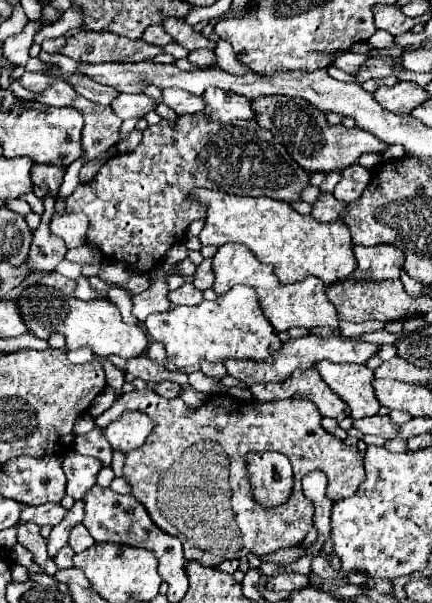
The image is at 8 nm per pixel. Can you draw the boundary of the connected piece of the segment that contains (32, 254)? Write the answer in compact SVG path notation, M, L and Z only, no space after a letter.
M55 197L43 199L45 213L41 215L41 225L35 231L31 251L29 251L29 257L27 257L31 271L37 271L37 269L39 271L53 271L65 259L67 249L65 249L63 241L49 233L49 219L51 219L55 201Z

